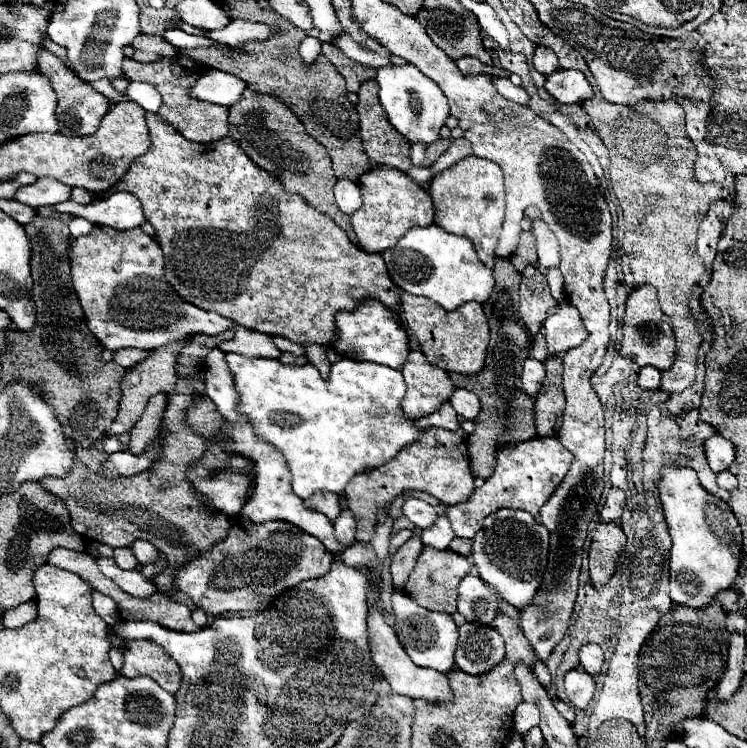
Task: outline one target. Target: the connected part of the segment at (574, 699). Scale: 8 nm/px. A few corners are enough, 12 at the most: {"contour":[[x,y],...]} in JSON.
{"contour":[[582,668],[564,678],[564,688],[576,708],[588,708],[594,678]]}

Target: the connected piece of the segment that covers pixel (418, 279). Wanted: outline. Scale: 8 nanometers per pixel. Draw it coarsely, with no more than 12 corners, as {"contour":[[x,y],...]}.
{"contour":[[438,224],[382,256],[396,286],[444,310],[484,304],[492,270]]}

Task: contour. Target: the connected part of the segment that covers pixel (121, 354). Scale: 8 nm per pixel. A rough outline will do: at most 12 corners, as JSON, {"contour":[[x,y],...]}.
{"contour":[[124,348],[114,352],[114,362],[132,368],[144,360],[148,352]]}

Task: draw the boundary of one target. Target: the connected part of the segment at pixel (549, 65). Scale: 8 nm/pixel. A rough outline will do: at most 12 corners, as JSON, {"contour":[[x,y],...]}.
{"contour":[[534,50],[534,68],[544,76],[558,70],[556,54]]}

